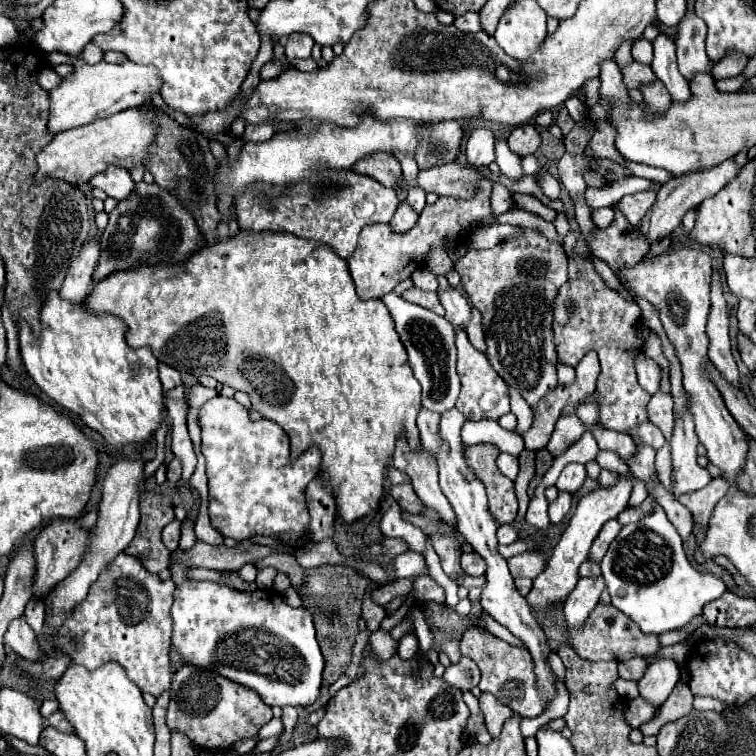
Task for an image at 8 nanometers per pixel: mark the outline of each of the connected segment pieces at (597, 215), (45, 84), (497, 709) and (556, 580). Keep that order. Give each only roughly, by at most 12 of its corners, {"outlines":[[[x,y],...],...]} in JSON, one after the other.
{"outlines":[[[613,207],[595,209],[591,213],[593,223],[599,229],[613,222]],[[51,67],[41,69],[41,89],[53,89],[61,77]],[[481,693],[479,705],[491,737],[501,733],[513,715],[491,693]],[[619,477],[583,497],[533,581],[533,609],[563,601],[577,585],[601,527],[629,501],[631,481]]]}

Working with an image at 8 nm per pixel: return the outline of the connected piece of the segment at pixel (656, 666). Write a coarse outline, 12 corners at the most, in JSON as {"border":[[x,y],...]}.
{"border":[[655,657],[639,681],[639,693],[663,705],[679,681],[669,657]]}

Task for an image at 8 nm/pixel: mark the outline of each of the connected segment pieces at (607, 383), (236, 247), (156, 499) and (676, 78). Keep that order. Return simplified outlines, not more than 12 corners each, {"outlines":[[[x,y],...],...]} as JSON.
{"outlines":[[[577,239],[555,301],[555,345],[575,367],[601,361],[599,423],[647,419],[633,361],[637,303],[597,275]],[[291,233],[99,281],[127,343],[383,499],[421,385],[381,299]],[[141,495],[141,521],[125,553],[149,573],[169,567],[161,531],[173,519],[173,501]],[[665,33],[653,41],[653,73],[673,101],[691,91],[677,71],[675,41]]]}

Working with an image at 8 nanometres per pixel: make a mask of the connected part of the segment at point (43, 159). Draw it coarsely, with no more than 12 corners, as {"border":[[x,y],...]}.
{"border":[[125,109],[53,137],[35,179],[143,163],[155,117]]}

